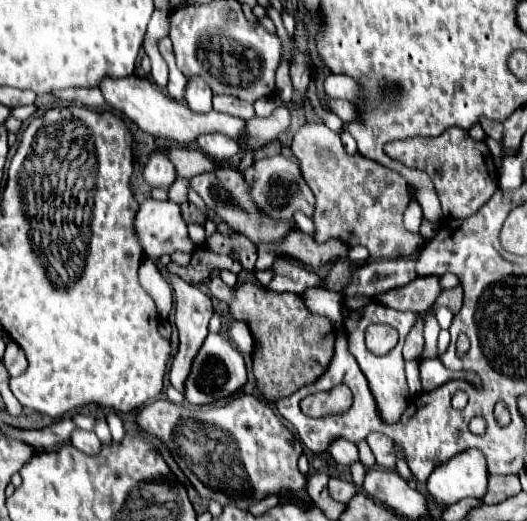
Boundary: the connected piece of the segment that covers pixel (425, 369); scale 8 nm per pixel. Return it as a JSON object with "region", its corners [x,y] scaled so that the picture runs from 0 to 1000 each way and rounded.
{"region":[[[808,689],[797,701],[797,727],[801,727],[801,747],[805,750],[820,750],[827,743],[839,739],[839,731],[854,731],[858,724],[873,724],[880,727],[880,716],[865,716],[865,712],[850,712],[843,708],[843,701],[831,689]]]}

